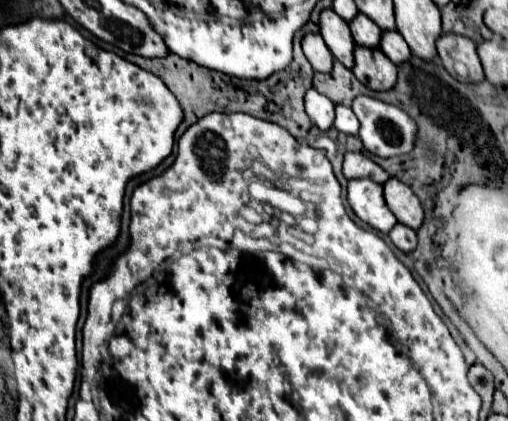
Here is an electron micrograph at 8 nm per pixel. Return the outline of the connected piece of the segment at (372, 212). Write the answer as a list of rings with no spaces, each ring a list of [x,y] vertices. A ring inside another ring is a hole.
[[[368,178],[348,182],[348,204],[362,222],[378,232],[388,234],[396,224],[396,216],[384,202],[382,186]]]

